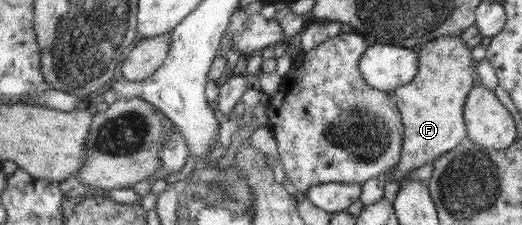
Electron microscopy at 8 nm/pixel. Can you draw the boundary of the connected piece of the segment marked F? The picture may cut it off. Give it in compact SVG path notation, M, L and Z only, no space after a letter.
M439 37L433 39L429 43L425 43L418 50L420 56L419 71L413 77L411 83L406 83L394 90L396 104L401 114L401 122L403 122L401 161L389 181L399 181L404 175L410 171L414 171L418 167L423 167L427 163L434 163L443 153L455 149L463 139L468 137L465 120L463 117L463 109L467 94L473 89L473 81L476 74L473 72L473 57L471 49L467 47L461 37Z

